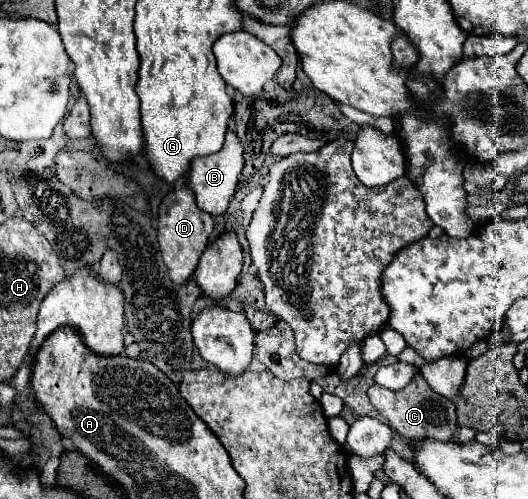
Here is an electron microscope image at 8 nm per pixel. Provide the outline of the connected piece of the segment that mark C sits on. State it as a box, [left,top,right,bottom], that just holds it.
[367,372,457,442]

